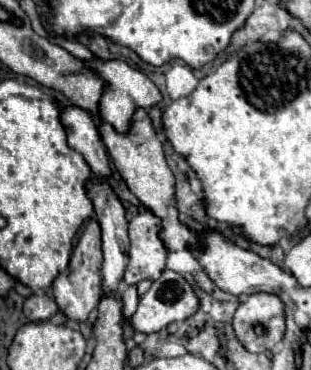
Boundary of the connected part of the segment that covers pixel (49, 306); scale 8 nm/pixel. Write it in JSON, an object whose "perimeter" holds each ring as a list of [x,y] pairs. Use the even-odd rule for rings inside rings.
{"perimeter":[[[31,295],[23,303],[23,313],[29,321],[45,321],[57,313],[57,303],[49,295]]]}

